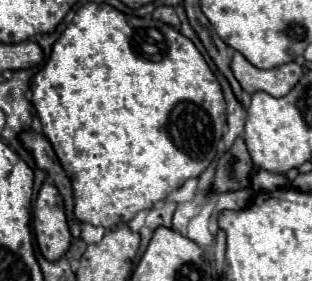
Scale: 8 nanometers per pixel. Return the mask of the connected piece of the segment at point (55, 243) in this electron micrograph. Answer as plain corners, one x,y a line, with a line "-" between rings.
45,182
39,190
33,208
33,228
37,246
45,260
55,262
65,256
73,236
65,214
65,204
59,196
59,190
51,182

